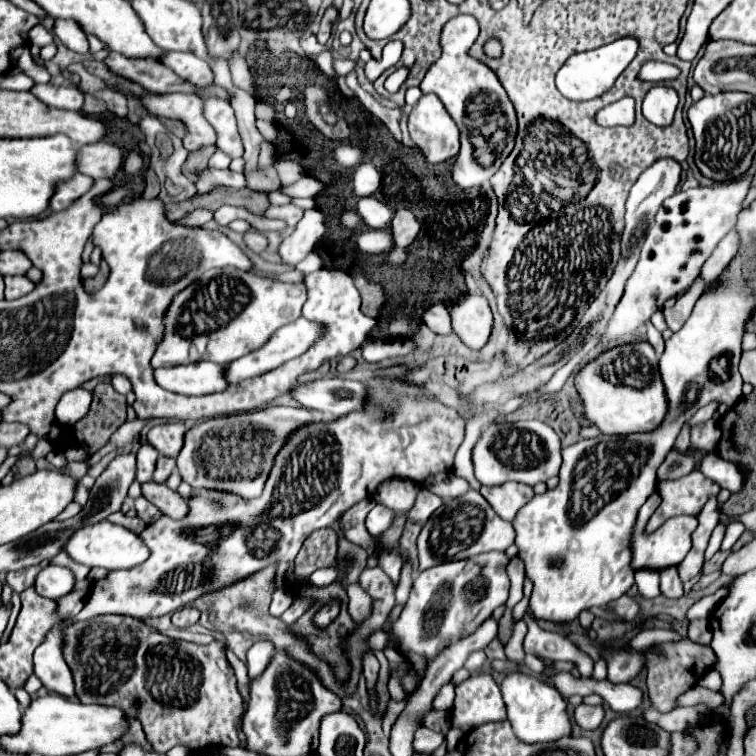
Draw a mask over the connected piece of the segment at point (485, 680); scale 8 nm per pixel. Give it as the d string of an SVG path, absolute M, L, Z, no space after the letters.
M476 651L468 657L466 661L466 669L472 671L470 677L460 683L456 687L456 699L454 699L454 707L450 711L450 723L452 727L456 729L462 729L464 733L484 725L484 723L504 721L507 719L506 707L504 707L504 701L502 701L502 695L498 691L498 685L494 681L494 677L490 673L484 671L484 665L486 665L486 653L484 651Z

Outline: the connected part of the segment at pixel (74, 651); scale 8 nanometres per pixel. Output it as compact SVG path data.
M96 615L64 629L62 653L72 671L78 701L122 707L130 717L136 717L142 723L152 751L166 753L174 745L184 745L190 751L236 747L236 727L244 715L244 705L222 643L212 641L210 645L196 645L188 641L176 641L162 635L152 623L140 621L138 617Z

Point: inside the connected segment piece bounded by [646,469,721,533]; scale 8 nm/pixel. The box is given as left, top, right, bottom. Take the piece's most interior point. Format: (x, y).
(686, 496)

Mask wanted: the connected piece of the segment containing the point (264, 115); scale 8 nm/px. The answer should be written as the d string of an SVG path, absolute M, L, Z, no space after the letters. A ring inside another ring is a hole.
M258 101L256 103L256 117L264 119L264 121L276 121L276 111L274 111L272 105Z

